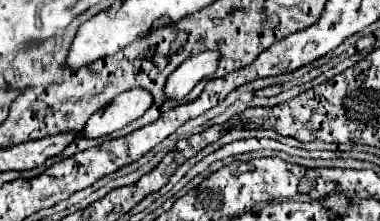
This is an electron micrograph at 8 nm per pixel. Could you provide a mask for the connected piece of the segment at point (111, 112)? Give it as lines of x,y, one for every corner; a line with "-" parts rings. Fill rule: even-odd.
146,89
124,91
118,97
114,97
106,107
98,109
98,113
94,113
86,121
82,135
86,139
106,137
106,135
126,127
134,119
142,117
150,105
152,105
152,95

